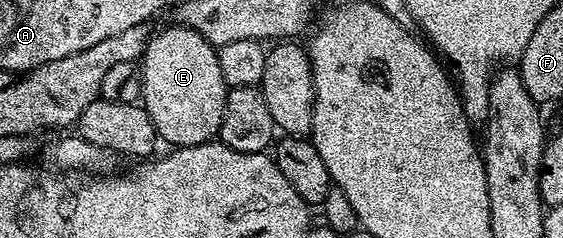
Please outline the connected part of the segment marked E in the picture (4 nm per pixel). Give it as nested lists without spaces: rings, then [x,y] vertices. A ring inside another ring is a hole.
[[[180,23],[170,25],[170,43],[178,43],[178,47],[170,47],[174,55],[150,55],[150,50],[140,60],[142,68],[142,106],[152,118],[153,127],[162,140],[170,147],[191,147],[213,140],[220,132],[223,111],[226,108],[228,88],[220,70],[217,50],[201,35],[184,27]]]

